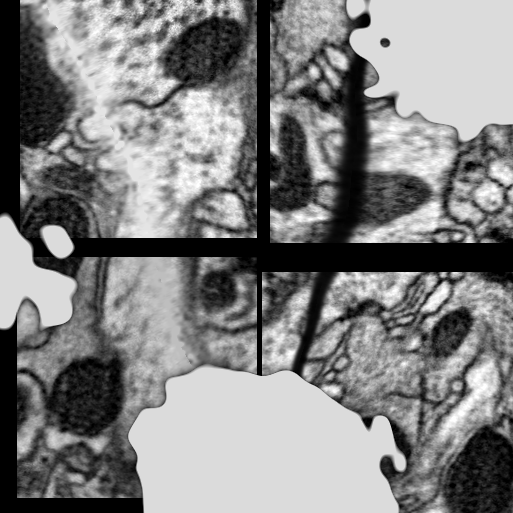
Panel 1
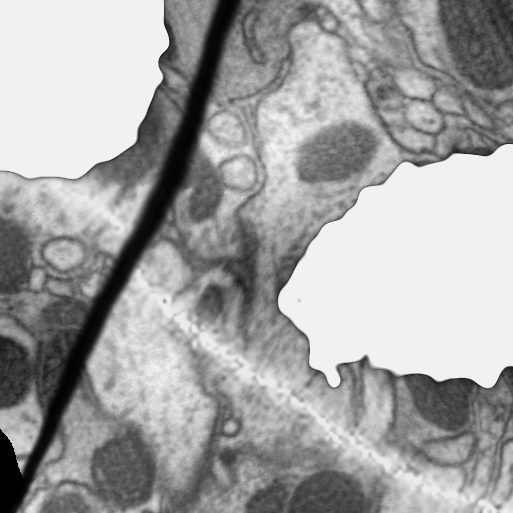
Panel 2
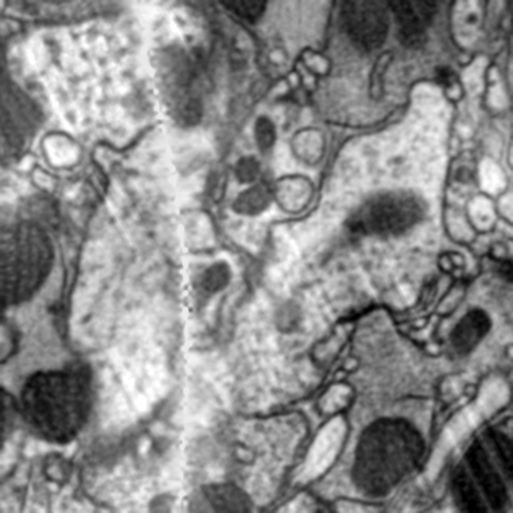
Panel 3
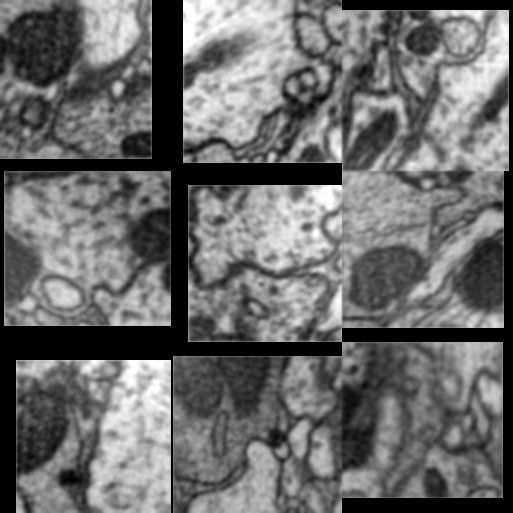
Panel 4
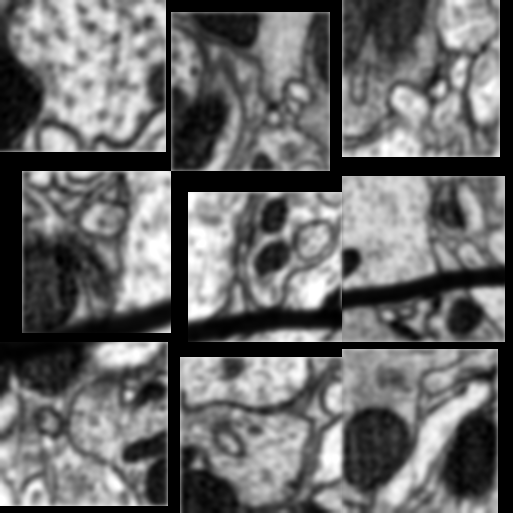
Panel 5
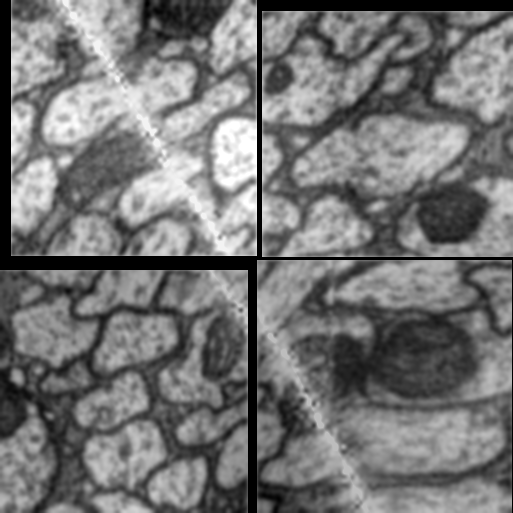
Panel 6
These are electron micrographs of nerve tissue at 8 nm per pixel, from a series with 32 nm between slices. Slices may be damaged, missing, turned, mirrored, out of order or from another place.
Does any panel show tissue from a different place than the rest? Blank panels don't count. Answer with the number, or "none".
6

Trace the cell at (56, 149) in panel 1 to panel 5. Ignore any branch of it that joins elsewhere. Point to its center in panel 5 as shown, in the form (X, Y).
(42, 176)

